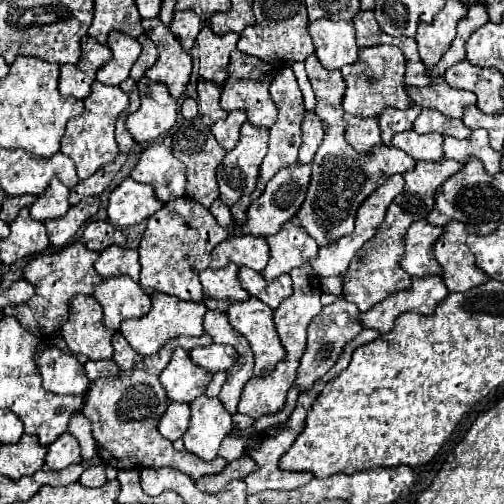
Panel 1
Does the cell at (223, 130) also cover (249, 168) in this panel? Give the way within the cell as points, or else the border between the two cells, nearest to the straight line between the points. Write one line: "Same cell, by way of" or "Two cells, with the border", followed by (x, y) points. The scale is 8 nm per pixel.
Two cells, with the border (228, 152), (235, 149), (235, 147), (237, 147), (237, 145), (239, 144), (241, 127), (248, 120)

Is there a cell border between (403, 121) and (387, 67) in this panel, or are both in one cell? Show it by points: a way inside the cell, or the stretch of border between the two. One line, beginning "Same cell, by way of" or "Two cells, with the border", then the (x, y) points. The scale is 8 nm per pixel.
Two cells, with the border (378, 117), (381, 116), (381, 113), (384, 112), (385, 109), (395, 108), (405, 110), (409, 109), (409, 107), (412, 107), (414, 104)

